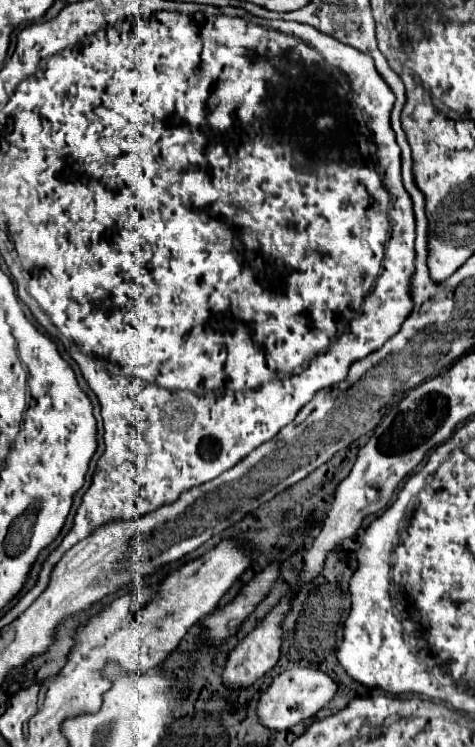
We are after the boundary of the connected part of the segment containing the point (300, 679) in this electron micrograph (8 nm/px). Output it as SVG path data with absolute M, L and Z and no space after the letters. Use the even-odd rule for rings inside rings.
M307 667L287 669L281 675L277 675L269 685L269 689L261 695L257 713L261 717L261 723L265 723L269 729L275 731L289 729L291 725L313 717L323 705L327 705L335 697L335 693L337 693L337 683L327 673Z

